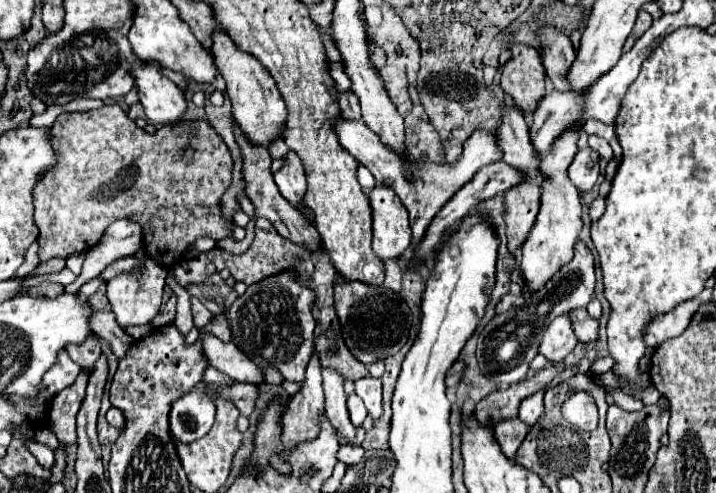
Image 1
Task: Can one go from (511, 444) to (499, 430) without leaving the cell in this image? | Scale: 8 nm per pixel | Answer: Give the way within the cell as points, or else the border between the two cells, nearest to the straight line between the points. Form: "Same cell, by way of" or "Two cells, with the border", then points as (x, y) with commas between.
Same cell, by way of (503, 439)

